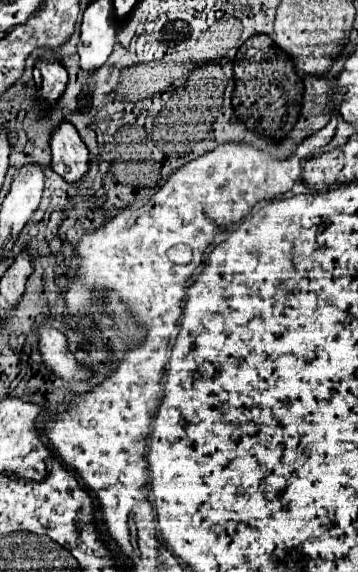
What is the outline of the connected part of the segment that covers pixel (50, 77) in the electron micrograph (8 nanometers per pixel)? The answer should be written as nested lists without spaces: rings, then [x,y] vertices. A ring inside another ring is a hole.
[[[38,59],[34,65],[34,81],[38,87],[38,97],[48,103],[54,103],[66,89],[68,73],[58,59],[56,61]]]

